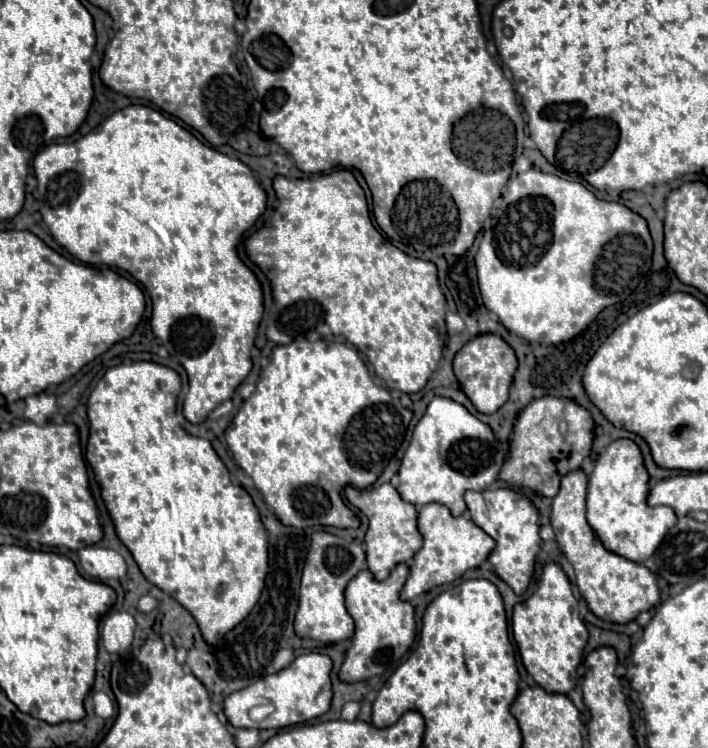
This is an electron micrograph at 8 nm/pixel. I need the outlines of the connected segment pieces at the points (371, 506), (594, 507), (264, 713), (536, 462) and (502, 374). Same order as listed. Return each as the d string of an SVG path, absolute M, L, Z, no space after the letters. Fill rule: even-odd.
M389 482L367 490L357 490L353 486L347 486L345 498L369 518L369 530L365 534L367 568L371 570L375 580L385 580L397 564L409 562L423 544L421 534L417 530L417 510L413 504L403 502L399 492Z
M615 440L597 458L587 488L587 522L601 544L631 562L645 562L661 544L667 530L677 522L669 506L647 506L647 470L641 450L631 440Z
M303 654L277 674L233 692L223 702L223 712L233 728L285 728L319 718L331 704L331 658L325 654Z
M545 396L533 400L521 410L511 434L511 448L501 466L499 480L517 490L531 490L537 496L553 498L559 492L561 478L581 466L589 456L593 442L591 414L573 400Z
M497 334L475 336L457 352L453 362L453 372L459 380L461 390L481 414L495 414L507 402L515 370L517 370L517 358L509 348L509 344Z

